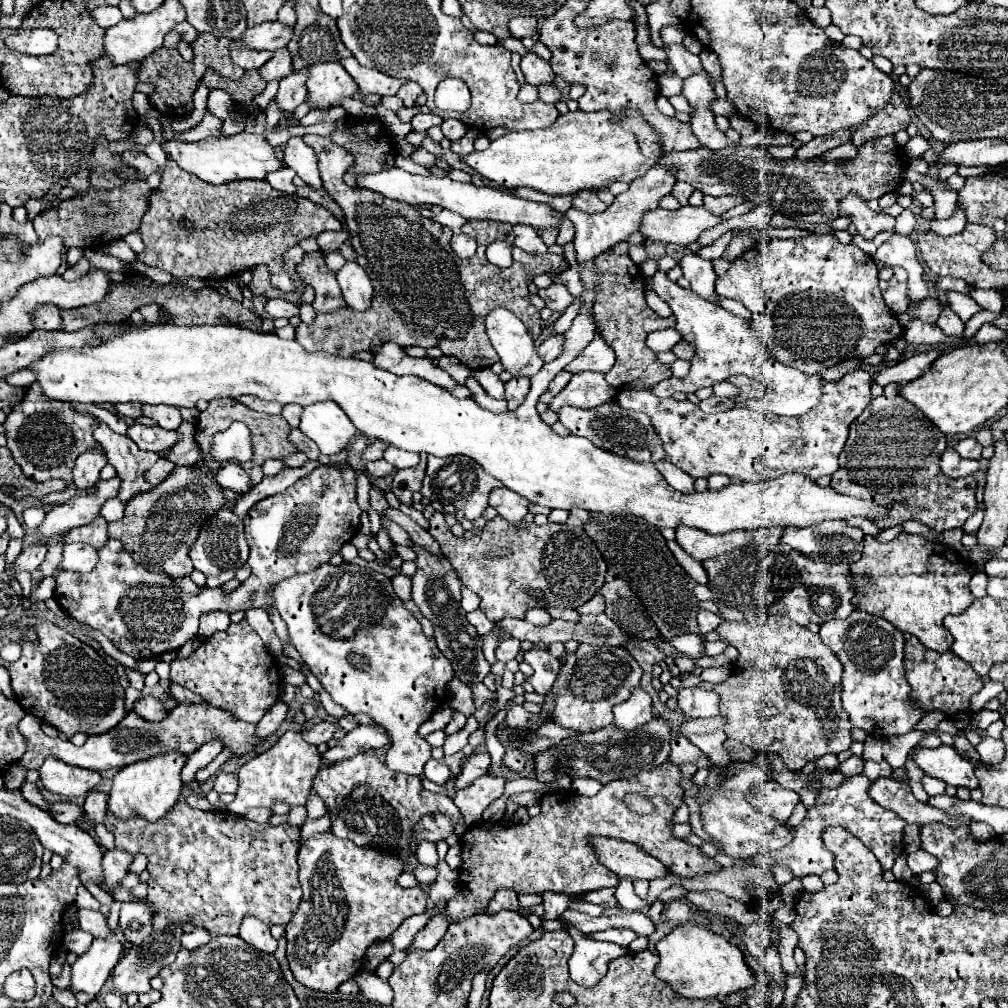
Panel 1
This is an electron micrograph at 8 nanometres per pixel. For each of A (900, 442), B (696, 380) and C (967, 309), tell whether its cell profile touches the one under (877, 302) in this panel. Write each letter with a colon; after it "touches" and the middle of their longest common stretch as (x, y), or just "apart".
A: apart
B: touches (786, 364)
C: apart

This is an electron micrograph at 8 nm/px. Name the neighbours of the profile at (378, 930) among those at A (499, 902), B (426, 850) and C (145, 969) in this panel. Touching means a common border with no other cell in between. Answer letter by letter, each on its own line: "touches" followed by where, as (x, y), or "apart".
A: apart
B: touches (416, 857)
C: touches (299, 884)

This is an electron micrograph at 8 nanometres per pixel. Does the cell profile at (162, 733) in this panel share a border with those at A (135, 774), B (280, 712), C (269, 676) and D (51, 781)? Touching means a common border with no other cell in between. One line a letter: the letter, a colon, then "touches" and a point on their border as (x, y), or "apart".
A: touches (154, 756)
B: touches (255, 734)
C: touches (229, 712)
D: touches (68, 764)

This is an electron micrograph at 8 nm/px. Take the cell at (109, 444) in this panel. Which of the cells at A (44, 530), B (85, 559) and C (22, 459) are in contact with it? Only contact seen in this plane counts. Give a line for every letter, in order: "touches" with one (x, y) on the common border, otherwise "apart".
A: touches (120, 484)
B: apart
C: touches (95, 437)

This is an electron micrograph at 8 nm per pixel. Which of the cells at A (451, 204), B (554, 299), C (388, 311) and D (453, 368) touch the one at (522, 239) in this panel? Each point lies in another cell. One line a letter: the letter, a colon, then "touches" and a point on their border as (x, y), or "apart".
A: touches (524, 225)
B: apart
C: touches (521, 248)
D: apart

